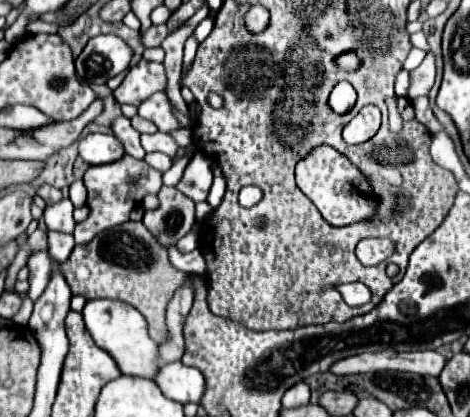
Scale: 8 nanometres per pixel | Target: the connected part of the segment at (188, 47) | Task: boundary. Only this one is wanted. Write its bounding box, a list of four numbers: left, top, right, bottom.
[183,36,199,67]

